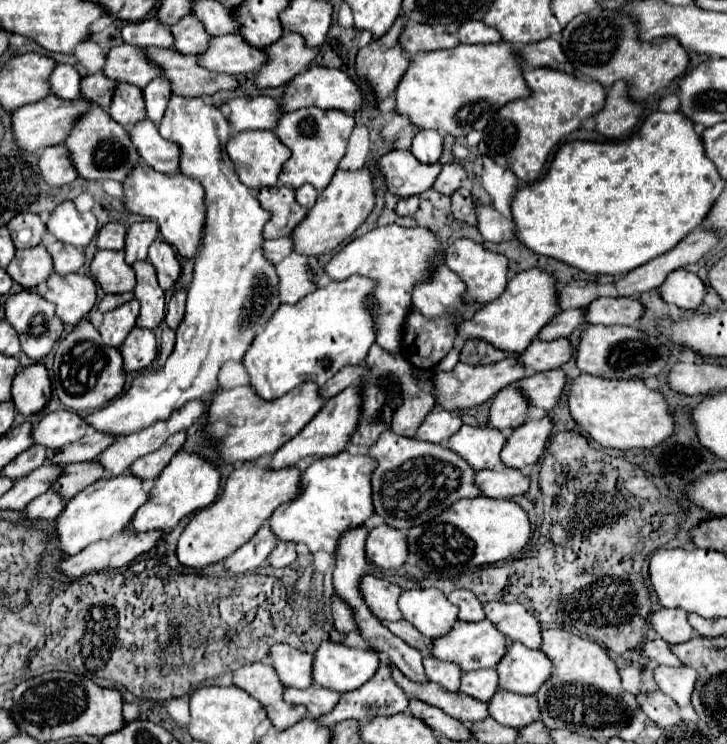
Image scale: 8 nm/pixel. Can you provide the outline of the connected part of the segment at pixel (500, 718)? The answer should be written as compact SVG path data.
M498 690L488 700L488 714L502 726L528 726L540 718L540 708L534 696L512 694L508 690Z

